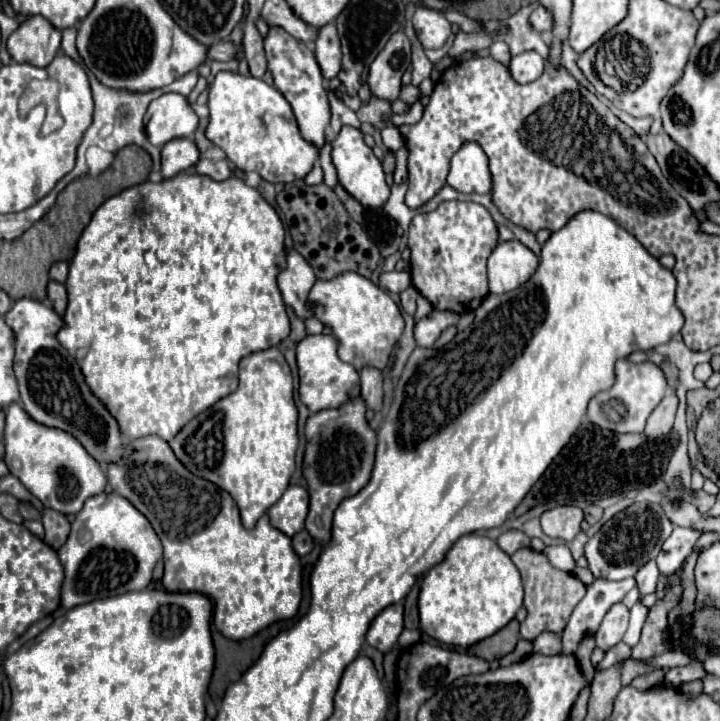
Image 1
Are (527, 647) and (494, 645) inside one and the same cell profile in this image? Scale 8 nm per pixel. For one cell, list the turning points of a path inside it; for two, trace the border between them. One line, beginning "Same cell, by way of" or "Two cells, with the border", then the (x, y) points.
Two cells, with the border (499, 660), (504, 656), (508, 655), (509, 653), (511, 653), (515, 649), (517, 643), (520, 641), (521, 638)

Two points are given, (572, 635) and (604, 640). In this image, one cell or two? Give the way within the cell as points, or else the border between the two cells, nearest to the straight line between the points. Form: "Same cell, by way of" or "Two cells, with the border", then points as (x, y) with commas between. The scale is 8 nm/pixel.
Two cells, with the border (594, 635), (607, 612), (615, 604), (622, 602)

